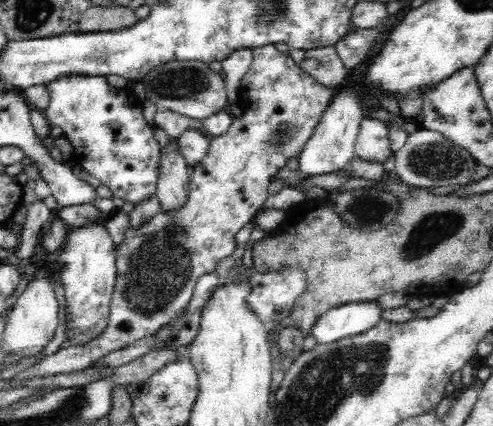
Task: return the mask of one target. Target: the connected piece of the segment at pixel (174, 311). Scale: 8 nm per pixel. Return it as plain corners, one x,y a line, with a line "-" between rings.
274,45
261,46
255,49
252,49
253,52
253,61
248,69
248,72
242,77
240,83
239,97
237,103
244,110
242,116
231,117
230,128
222,134
222,136
214,137
212,144
208,147
206,156
191,170
191,177
189,182
189,193
187,194
187,201
183,204
182,207
179,207
178,210
175,210
173,213
170,211
158,211
158,214
144,223
144,226
140,230
132,231
128,230
126,232
126,238
122,242
122,246
116,251
116,267
117,267
117,280
115,281
115,288
113,291
113,298
111,301
111,306
109,309
109,320
106,328
100,336
93,338
92,341
86,342
85,345
76,345
69,346
63,349
58,349
51,356
45,356
43,359
35,364
30,366
28,370
20,372
16,379
20,380
30,380
31,378
36,378
39,376
46,376
49,374
68,374
76,372
79,370
84,370
98,362
104,355
107,355
109,352
126,348
129,344
136,342
144,337
149,337
150,334
154,334
158,329
164,328
165,325
172,324
173,321
177,320
177,317
180,317
185,313
186,306
189,305
190,298
192,297
193,291
195,290
195,285
200,277
203,277
204,274
213,273
217,268
218,264
224,259
233,254
233,251
236,249
237,244
235,243
235,235
243,226
248,224
252,218
260,211
260,207
264,204
266,198
269,194
266,193
268,185
272,180
275,179
275,174
286,164
288,158
297,157
301,153
302,146
306,144
306,141
309,140
310,135
314,132
314,128
324,111
330,106
332,102
332,91
329,88
326,88
323,84
320,84
316,79
312,78
308,73
303,71
301,67
293,61
293,58
290,58
290,55
278,51

